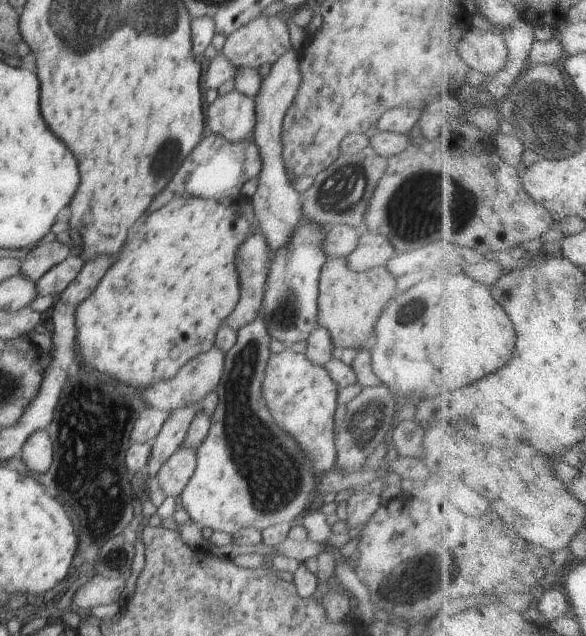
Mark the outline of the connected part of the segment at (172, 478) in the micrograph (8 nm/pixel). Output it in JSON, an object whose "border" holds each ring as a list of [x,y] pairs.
{"border":[[[177,449],[156,474],[154,487],[163,490],[165,496],[179,499],[196,467],[197,449]]]}

